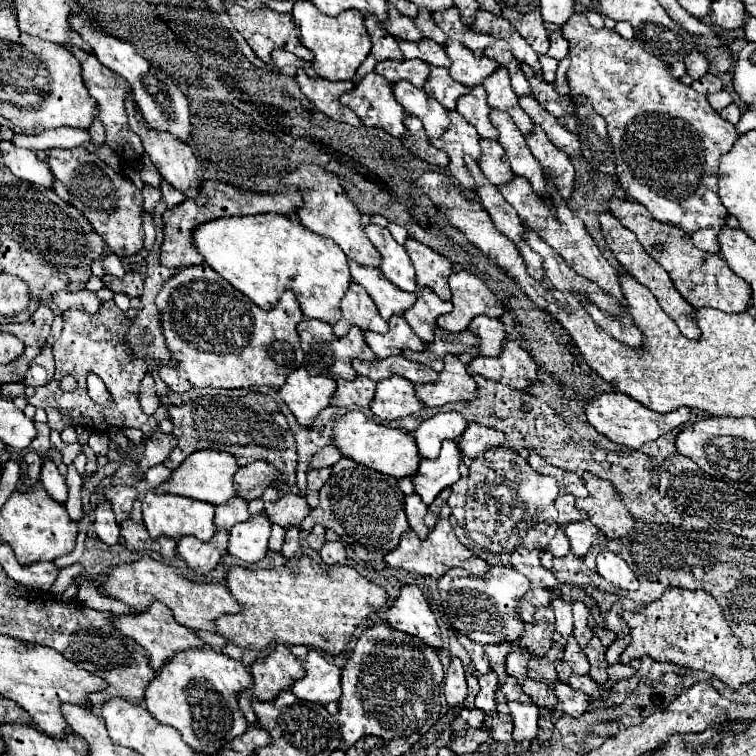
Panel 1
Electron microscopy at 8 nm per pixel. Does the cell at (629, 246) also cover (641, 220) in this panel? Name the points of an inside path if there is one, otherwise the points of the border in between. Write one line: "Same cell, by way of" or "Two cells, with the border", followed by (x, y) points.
Two cells, with the border (609, 211), (620, 220), (622, 226), (636, 234), (636, 238), (644, 247), (644, 250), (668, 272), (677, 293), (680, 293), (681, 297), (688, 301)

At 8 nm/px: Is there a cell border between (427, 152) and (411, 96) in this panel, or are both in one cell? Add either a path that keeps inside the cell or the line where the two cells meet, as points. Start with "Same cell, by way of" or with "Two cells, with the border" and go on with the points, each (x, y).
Two cells, with the border (405, 113), (413, 114), (415, 117), (418, 117), (422, 121), (426, 136), (428, 136), (429, 139)

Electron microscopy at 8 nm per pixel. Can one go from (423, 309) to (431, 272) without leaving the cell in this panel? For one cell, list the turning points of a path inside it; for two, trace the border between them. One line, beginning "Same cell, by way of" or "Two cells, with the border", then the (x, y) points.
Two cells, with the border (418, 288), (428, 287), (430, 288), (430, 290), (433, 290), (437, 294), (437, 297), (442, 298), (442, 300), (451, 301)

